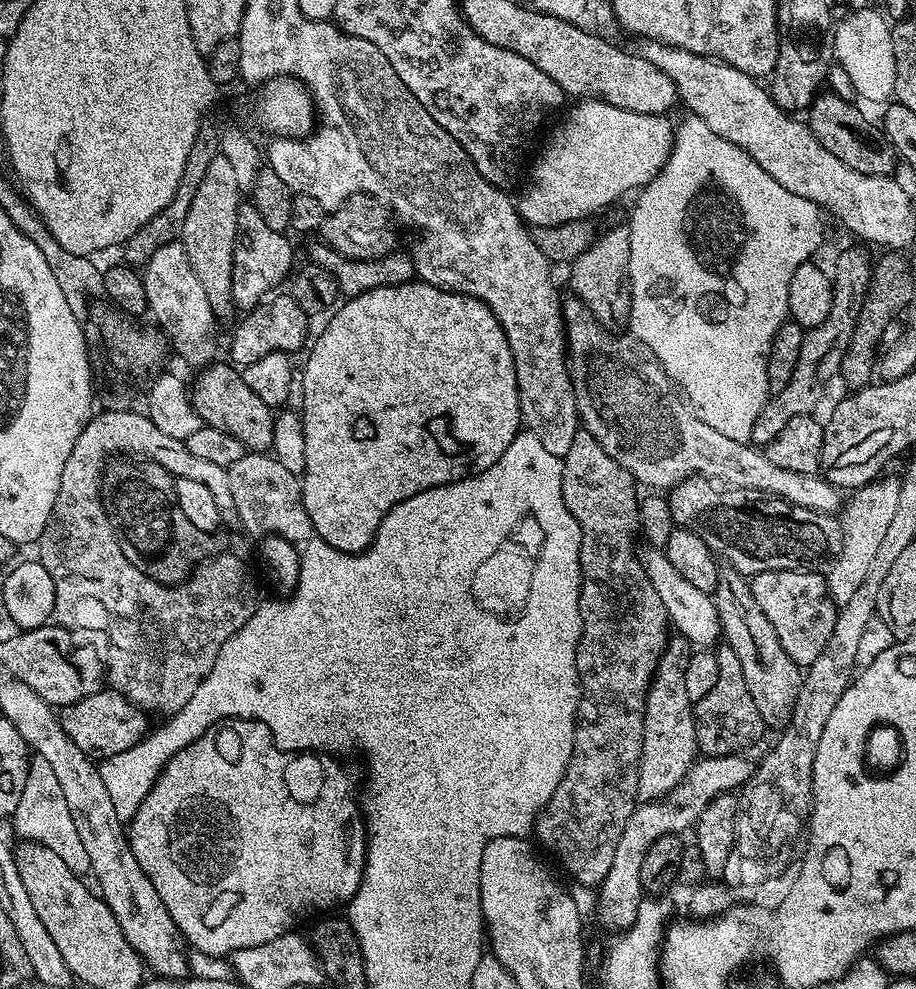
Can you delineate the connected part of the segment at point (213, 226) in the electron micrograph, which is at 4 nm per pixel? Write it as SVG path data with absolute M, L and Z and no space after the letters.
M216 156L198 184L194 202L190 204L190 211L186 214L186 226L182 226L179 239L179 243L184 246L186 258L190 258L190 267L194 274L198 274L198 282L202 282L202 290L206 290L210 310L220 322L230 319L232 312L237 311L236 303L232 300L232 275L236 237L240 234L238 214L241 203L242 193L233 167L224 156Z

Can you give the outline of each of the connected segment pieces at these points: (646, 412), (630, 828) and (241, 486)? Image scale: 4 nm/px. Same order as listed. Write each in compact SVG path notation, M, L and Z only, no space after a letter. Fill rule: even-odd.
M565 299L562 311L579 427L590 433L594 442L598 442L598 446L602 446L602 450L606 450L606 454L618 462L618 466L626 469L637 485L644 487L645 484L648 490L668 490L688 476L707 476L709 480L724 486L749 488L770 496L781 496L792 504L806 506L815 512L832 514L841 507L841 493L823 475L794 474L792 470L782 470L774 466L759 447L742 440L726 438L726 434L718 434L718 430L706 426L706 422L698 419L679 395L676 397L668 393L669 379L664 368L639 340L628 334L613 334L602 327L581 300Z
M664 799L639 803L626 820L622 837L614 850L614 861L610 864L606 878L599 885L598 918L610 928L627 930L635 922L639 906L644 894L641 886L643 859L650 846L660 837L668 835L668 828L676 828L676 824L688 825L688 808L680 808L680 804L664 804ZM684 812L684 816L680 816Z
M248 452L242 458L238 458L238 462L234 462L234 466L228 468L228 477L230 478L230 494L234 494L234 506L238 510L241 529L245 528L250 535L256 536L256 538L280 536L291 542L304 542L313 535L312 523L306 514L304 505L301 477L286 470L275 456L262 452Z

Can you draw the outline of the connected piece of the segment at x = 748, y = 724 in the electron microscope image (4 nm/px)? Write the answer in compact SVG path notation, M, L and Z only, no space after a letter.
M726 642L721 643L714 653L718 662L718 678L710 692L694 704L696 746L704 756L731 756L751 742L756 727L761 727L762 721L758 706L754 706L754 698L750 698L750 686L746 686L738 654L734 654Z

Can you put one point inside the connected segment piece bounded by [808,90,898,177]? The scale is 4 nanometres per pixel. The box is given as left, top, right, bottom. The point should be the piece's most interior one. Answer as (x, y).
(840, 127)

